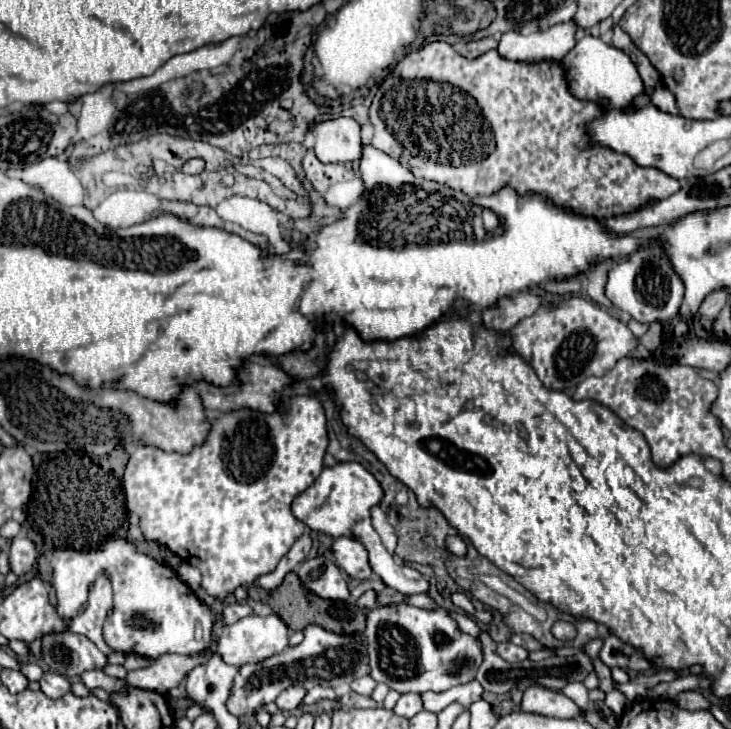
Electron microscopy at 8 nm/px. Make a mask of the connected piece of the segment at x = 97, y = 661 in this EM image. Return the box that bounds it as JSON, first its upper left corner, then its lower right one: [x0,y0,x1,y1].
[40,631,106,677]

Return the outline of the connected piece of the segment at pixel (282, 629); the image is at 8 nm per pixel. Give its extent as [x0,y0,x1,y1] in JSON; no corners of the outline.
[218,613,290,667]

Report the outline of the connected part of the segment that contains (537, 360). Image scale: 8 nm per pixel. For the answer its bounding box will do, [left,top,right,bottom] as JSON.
[510,297,638,395]

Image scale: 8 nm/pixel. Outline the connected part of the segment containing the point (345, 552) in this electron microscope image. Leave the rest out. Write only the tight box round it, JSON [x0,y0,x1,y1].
[332,537,372,579]

